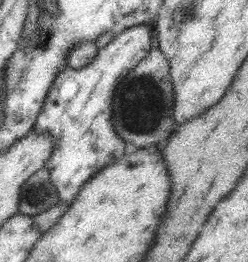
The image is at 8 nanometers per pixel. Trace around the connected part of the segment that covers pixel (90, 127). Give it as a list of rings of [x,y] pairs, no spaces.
[[[142,23],[114,34],[106,46],[97,48],[96,56],[83,68],[62,68],[48,89],[44,105],[33,124],[38,135],[52,139],[54,147],[44,168],[50,172],[50,184],[56,188],[58,202],[70,205],[80,187],[91,177],[112,164],[128,147],[118,137],[112,124],[112,99],[115,90],[126,73],[152,48],[151,23]]]

